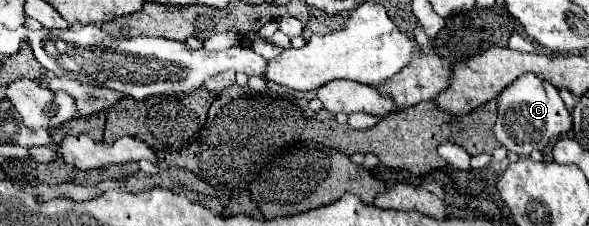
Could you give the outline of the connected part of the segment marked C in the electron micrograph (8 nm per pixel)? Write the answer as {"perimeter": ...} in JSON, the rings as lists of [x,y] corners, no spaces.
{"perimeter":[[[532,74],[516,78],[498,98],[498,120],[494,124],[494,138],[510,152],[530,156],[532,150],[544,150],[548,142],[562,138],[572,128],[572,116],[566,110],[558,90]]]}

